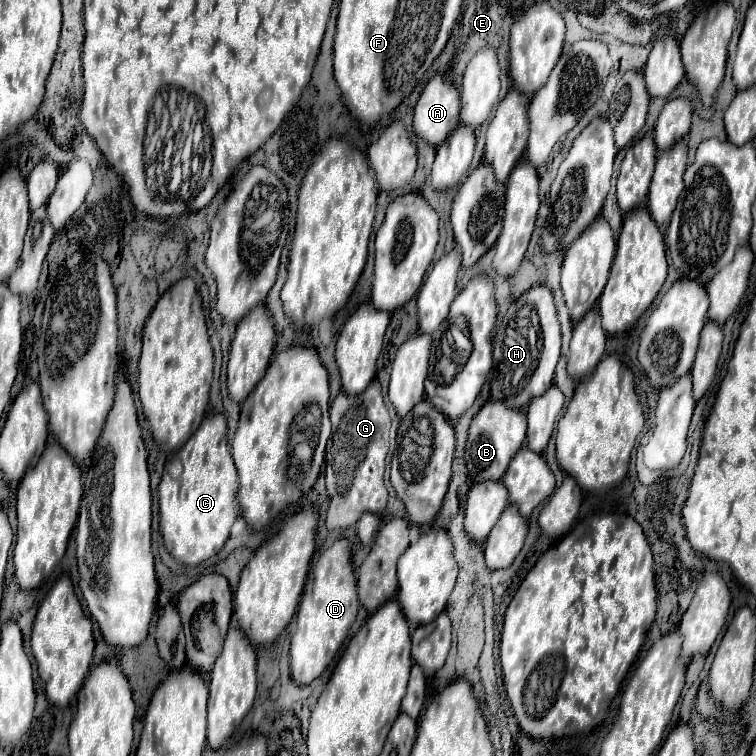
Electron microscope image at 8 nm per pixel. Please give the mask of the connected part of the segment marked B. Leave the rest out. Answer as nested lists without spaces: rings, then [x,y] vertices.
[[[488,401],[478,415],[472,419],[468,441],[466,441],[466,467],[472,483],[484,483],[484,481],[496,481],[502,479],[502,475],[508,469],[510,459],[518,453],[526,439],[526,415],[518,409],[510,409],[504,403]]]

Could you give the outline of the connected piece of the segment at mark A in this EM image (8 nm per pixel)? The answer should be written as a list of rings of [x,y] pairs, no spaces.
[[[440,73],[424,87],[414,107],[414,133],[436,147],[458,125],[460,93]]]

